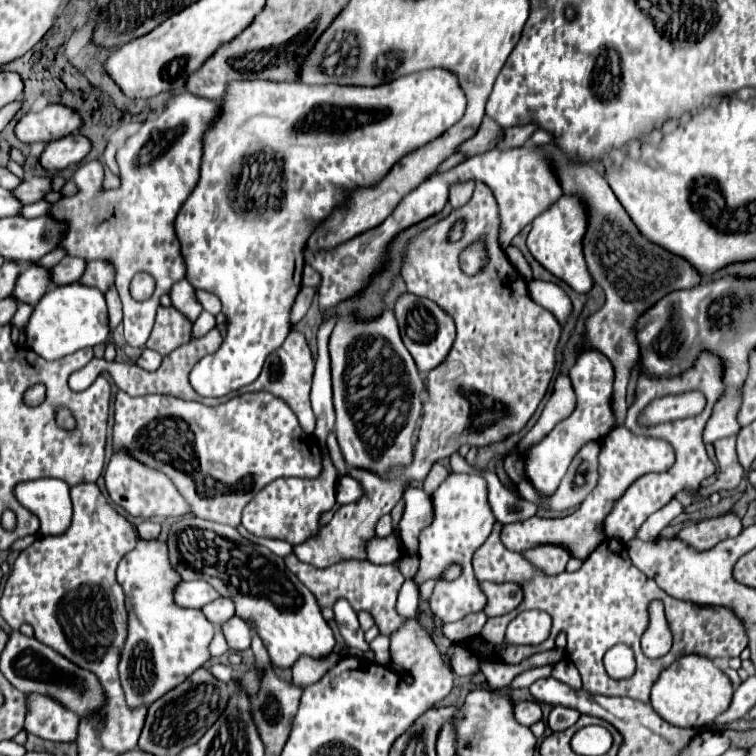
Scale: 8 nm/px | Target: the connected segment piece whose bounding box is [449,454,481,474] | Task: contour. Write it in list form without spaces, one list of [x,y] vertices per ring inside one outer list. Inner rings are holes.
[[[453,454],[453,456],[451,456],[449,466],[451,466],[451,472],[469,472],[469,474],[479,474],[479,472],[481,472],[481,470],[473,470],[473,468],[465,462],[465,458],[461,458],[459,454]]]

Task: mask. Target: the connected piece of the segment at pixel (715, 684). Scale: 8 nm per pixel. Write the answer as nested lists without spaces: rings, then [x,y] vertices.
[[[685,654],[665,668],[651,688],[651,706],[673,726],[703,728],[709,726],[721,712],[725,712],[733,698],[733,684],[729,676],[713,664],[707,656]]]

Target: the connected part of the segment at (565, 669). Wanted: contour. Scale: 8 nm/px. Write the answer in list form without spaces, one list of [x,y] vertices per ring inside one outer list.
[[[563,658],[561,662],[557,662],[551,676],[565,682],[565,684],[569,684],[571,688],[581,688],[581,678],[577,674],[577,668],[573,666],[573,662],[569,658]]]

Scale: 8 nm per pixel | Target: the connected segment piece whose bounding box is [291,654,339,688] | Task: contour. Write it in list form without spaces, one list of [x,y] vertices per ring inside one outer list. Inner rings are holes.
[[[333,654],[333,658],[329,658],[329,662],[313,662],[313,658],[301,658],[301,662],[297,662],[297,666],[293,666],[293,684],[295,686],[309,686],[313,682],[317,682],[331,666],[335,666],[339,660],[337,654]]]

